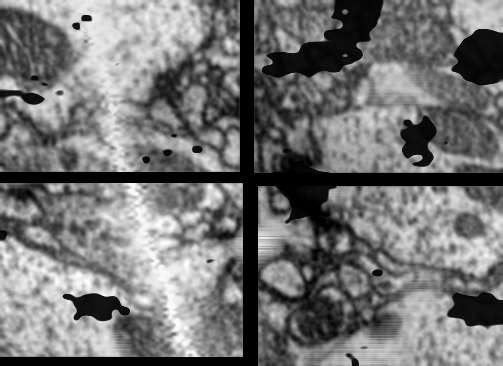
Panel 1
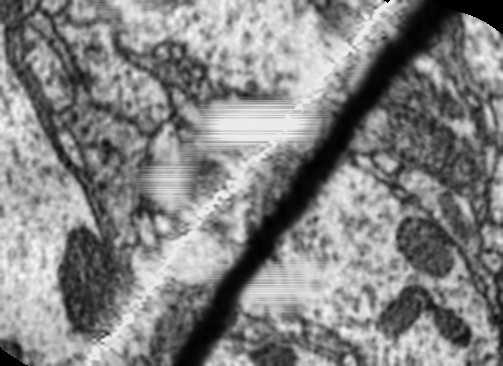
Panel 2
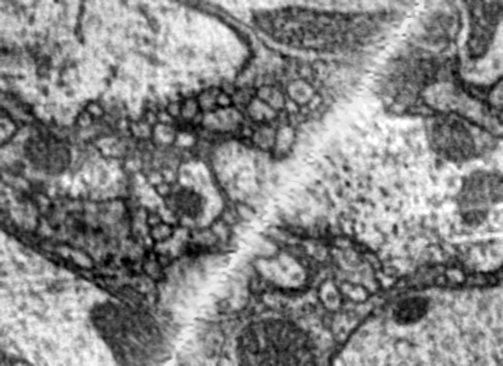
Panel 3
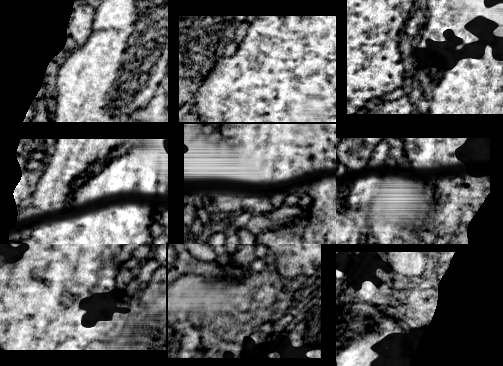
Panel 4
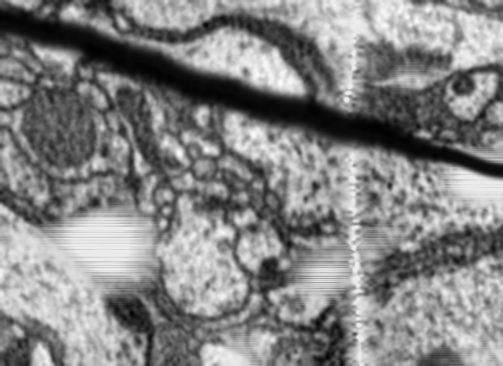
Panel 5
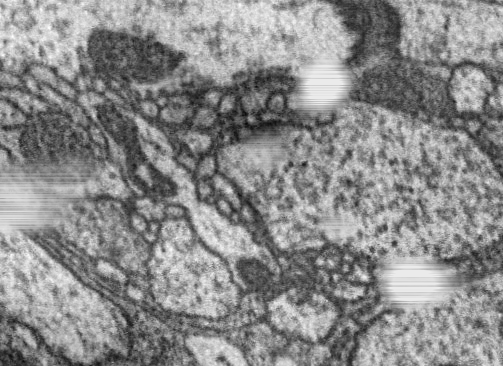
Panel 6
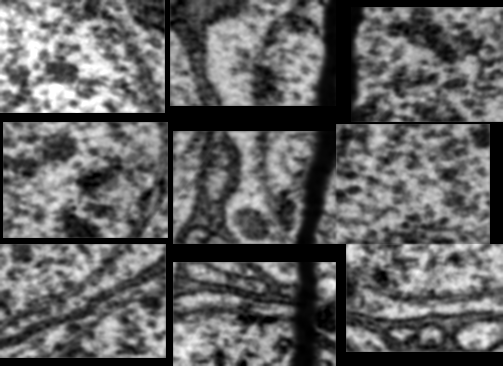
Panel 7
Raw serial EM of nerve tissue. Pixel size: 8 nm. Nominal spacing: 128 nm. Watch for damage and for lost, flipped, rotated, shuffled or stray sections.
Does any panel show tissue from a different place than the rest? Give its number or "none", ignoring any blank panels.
7

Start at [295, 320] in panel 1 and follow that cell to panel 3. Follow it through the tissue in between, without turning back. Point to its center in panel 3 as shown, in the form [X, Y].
[330, 297]

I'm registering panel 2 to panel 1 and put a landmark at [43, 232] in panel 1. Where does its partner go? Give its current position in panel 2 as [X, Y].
[64, 126]

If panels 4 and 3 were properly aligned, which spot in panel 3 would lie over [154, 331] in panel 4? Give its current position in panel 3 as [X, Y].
[55, 147]

